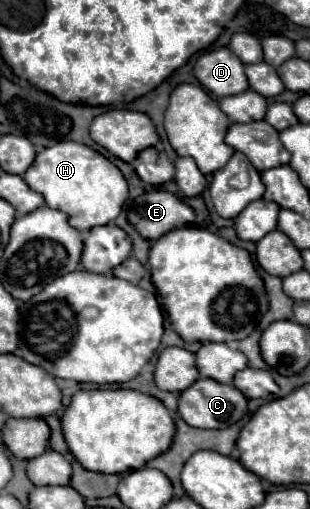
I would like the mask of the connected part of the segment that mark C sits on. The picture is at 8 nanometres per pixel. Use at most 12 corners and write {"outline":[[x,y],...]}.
{"outline":[[199,378],[181,392],[179,414],[195,428],[241,420],[247,398]]}

